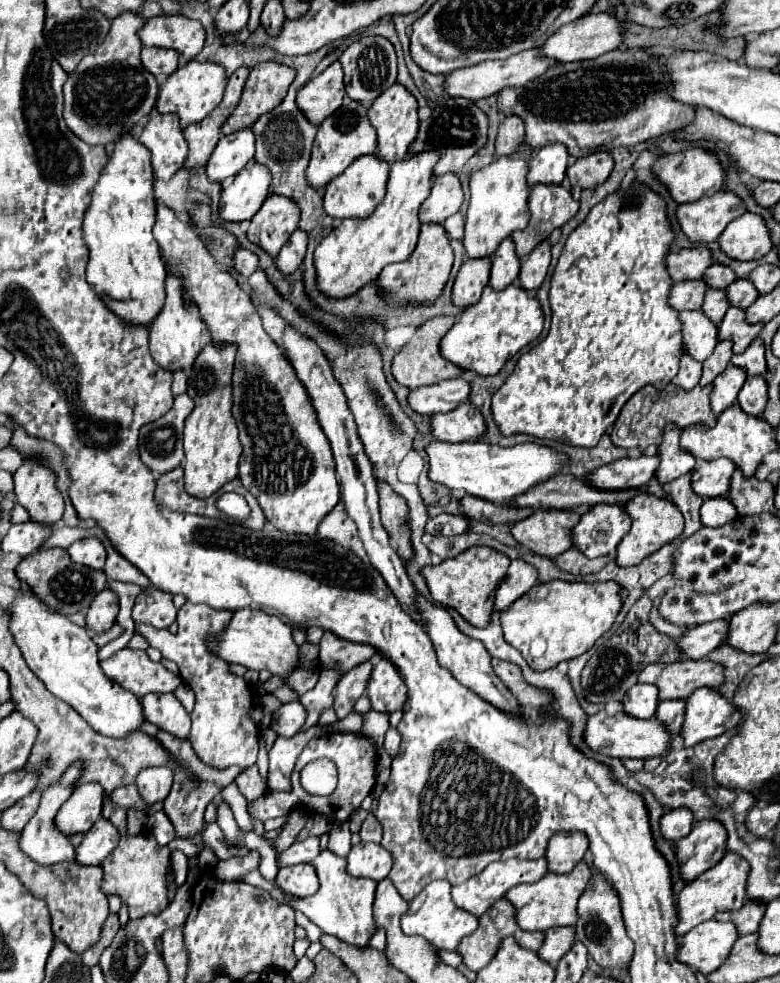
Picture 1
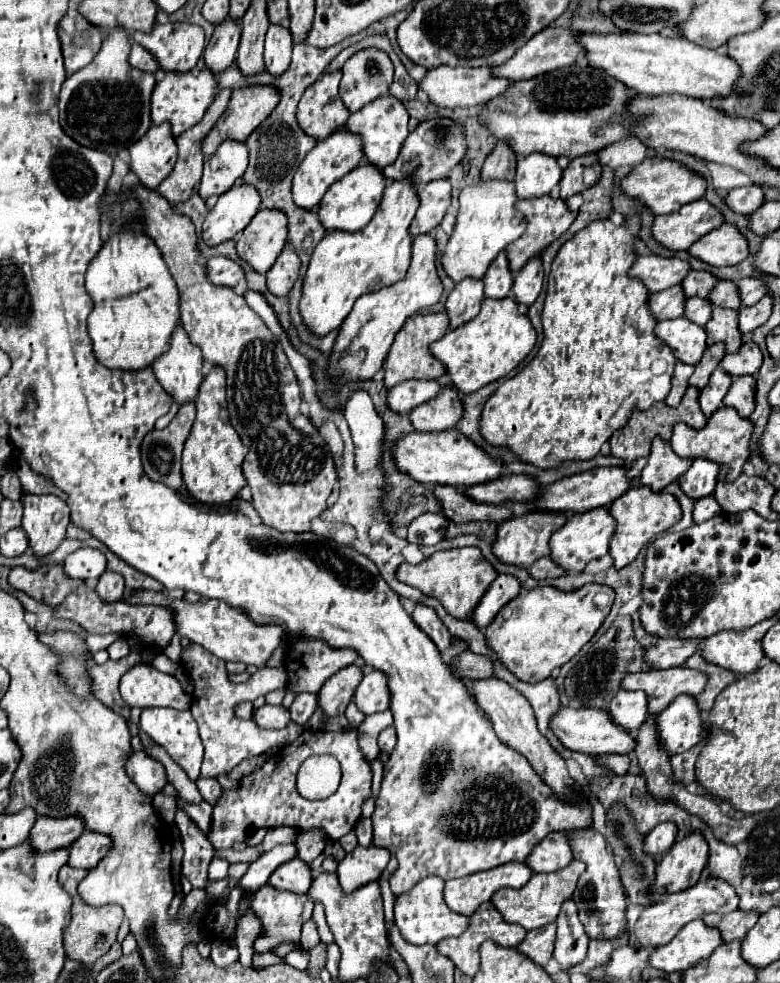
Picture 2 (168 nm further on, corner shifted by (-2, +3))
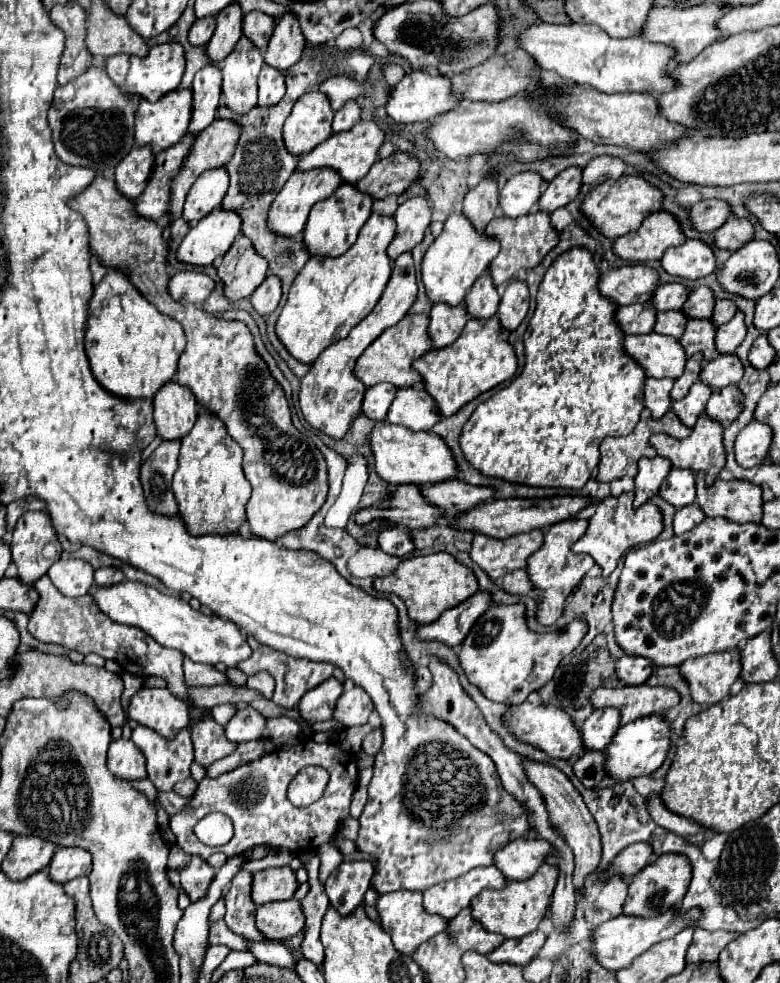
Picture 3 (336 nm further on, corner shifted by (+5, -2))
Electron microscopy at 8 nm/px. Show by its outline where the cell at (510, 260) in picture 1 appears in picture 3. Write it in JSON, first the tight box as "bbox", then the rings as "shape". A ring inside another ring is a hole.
{"bbox":[465,274,499,320],"shape":[[[483,274],[473,286],[471,294],[467,294],[465,308],[471,318],[487,320],[497,314],[497,304],[499,304],[499,294],[493,286],[493,280],[489,274]]]}

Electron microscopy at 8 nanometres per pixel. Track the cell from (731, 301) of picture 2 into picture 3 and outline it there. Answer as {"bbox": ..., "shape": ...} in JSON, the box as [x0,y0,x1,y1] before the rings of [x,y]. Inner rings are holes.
{"bbox":[681,286,715,320],"shape":[[[701,286],[701,288],[691,290],[691,294],[681,310],[687,318],[699,318],[699,320],[705,318],[707,320],[707,318],[711,318],[713,306],[715,306],[713,292],[707,286]]]}

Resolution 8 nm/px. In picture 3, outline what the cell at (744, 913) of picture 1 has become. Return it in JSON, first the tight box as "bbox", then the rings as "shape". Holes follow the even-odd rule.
{"bbox":[687,928,737,964],"shape":[[[695,928],[693,942],[687,950],[687,964],[715,962],[719,958],[719,952],[735,938],[737,934],[733,932],[707,932],[707,930]]]}

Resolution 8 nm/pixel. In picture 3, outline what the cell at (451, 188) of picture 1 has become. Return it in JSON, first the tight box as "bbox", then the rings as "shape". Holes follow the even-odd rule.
{"bbox":[387,196,431,260],"shape":[[[421,196],[409,198],[397,208],[393,218],[397,222],[397,232],[387,248],[387,256],[391,256],[391,260],[403,252],[411,252],[423,240],[423,234],[431,222],[429,200]]]}

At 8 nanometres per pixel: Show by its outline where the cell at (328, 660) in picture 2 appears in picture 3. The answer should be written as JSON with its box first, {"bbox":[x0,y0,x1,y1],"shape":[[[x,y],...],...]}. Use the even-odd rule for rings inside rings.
{"bbox":[239,636,335,710],"shape":[[[247,636],[247,640],[253,648],[253,654],[251,654],[249,660],[239,664],[239,670],[245,672],[247,676],[253,676],[257,672],[269,672],[275,678],[275,684],[277,684],[275,694],[273,694],[273,702],[281,708],[287,708],[287,710],[295,708],[305,692],[309,692],[311,688],[325,682],[335,670],[335,666],[331,666],[327,662],[313,662],[313,660],[307,660],[307,658],[293,658],[293,656],[287,656],[287,654],[277,652],[273,648],[267,648],[265,644],[259,644],[253,636]]]}

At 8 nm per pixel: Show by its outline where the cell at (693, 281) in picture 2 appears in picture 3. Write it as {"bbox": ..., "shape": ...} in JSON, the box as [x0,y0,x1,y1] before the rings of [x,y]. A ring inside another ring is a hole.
{"bbox":[651,282,689,310],"shape":[[[677,282],[673,284],[661,284],[655,288],[655,294],[651,298],[651,304],[655,310],[679,310],[689,296],[689,290]]]}

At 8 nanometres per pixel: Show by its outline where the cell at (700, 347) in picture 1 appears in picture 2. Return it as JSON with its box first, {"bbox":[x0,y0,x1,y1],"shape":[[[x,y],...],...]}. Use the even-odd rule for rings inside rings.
{"bbox":[656,317,706,365],"shape":[[[686,317],[660,321],[656,327],[656,335],[668,343],[668,347],[674,351],[678,361],[690,365],[696,365],[702,359],[702,353],[706,349],[704,327],[690,323],[690,319]]]}

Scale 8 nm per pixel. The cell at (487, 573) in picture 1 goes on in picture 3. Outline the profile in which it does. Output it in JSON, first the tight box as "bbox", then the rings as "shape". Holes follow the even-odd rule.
{"bbox":[373,552,479,624],"shape":[[[447,552],[405,558],[405,560],[399,562],[399,566],[389,576],[375,578],[373,588],[377,592],[397,594],[405,602],[409,618],[413,622],[417,622],[417,624],[435,622],[443,614],[443,610],[461,604],[463,600],[467,600],[469,596],[473,596],[479,590],[473,570],[469,570],[463,564],[459,564]]]}

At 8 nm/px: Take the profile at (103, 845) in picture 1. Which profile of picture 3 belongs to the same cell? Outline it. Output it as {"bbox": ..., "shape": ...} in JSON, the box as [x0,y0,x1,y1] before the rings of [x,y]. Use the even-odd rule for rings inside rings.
{"bbox":[49,848,91,884],"shape":[[[57,848],[49,864],[49,876],[57,884],[65,884],[73,878],[87,876],[91,872],[91,854],[81,848]]]}

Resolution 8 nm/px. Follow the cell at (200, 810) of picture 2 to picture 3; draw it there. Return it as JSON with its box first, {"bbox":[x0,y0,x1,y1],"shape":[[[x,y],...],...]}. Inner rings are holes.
{"bbox":[157,790,189,814],"shape":[[[171,790],[171,792],[159,792],[157,794],[157,802],[163,806],[163,810],[167,814],[175,814],[189,802],[189,798],[183,798],[183,796],[179,796],[179,794],[175,794]]]}

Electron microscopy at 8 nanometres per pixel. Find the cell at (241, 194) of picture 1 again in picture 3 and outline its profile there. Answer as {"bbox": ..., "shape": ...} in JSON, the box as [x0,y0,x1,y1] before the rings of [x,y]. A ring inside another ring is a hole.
{"bbox":[177,208,239,266],"shape":[[[217,208],[187,232],[177,248],[177,260],[193,266],[209,266],[231,248],[239,230],[239,216]]]}

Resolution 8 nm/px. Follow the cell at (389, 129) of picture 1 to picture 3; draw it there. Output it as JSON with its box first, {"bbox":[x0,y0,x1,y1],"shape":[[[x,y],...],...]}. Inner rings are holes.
{"bbox":[295,120,383,184],"shape":[[[359,120],[349,132],[333,134],[331,138],[327,138],[325,142],[321,142],[313,152],[301,156],[295,170],[309,172],[309,170],[315,170],[315,168],[333,168],[341,176],[343,182],[355,184],[375,164],[377,152],[379,152],[379,146],[381,144],[383,144],[383,132],[381,132],[381,128],[373,120],[367,120],[367,122]]]}

